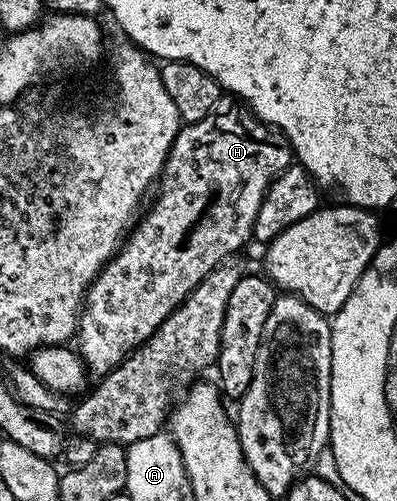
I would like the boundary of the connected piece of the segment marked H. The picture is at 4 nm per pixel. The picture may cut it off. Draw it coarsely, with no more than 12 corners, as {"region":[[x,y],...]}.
{"region":[[236,97],[182,126],[85,291],[90,376],[253,239],[294,159]]}

